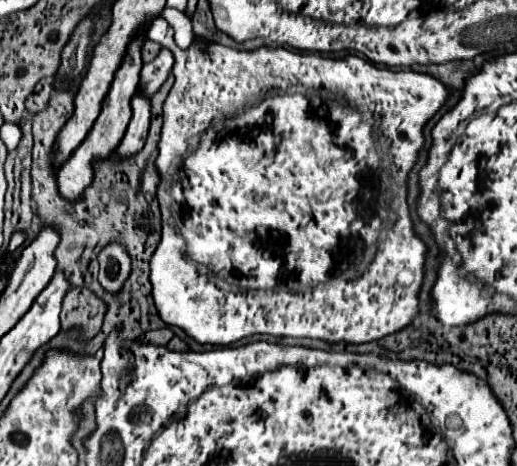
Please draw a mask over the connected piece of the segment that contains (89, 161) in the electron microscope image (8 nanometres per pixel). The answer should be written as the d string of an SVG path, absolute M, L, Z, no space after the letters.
M139 35L127 49L127 55L125 55L125 63L121 63L119 71L115 73L115 79L113 79L113 85L103 101L103 109L101 109L101 115L97 117L93 129L89 131L89 135L85 137L85 141L81 143L81 147L71 155L69 161L65 161L65 165L61 167L61 173L57 175L57 185L59 185L59 195L69 201L69 203L77 203L83 199L85 195L85 189L93 183L93 165L97 159L109 159L109 155L113 155L113 151L119 147L123 135L125 135L125 129L127 129L127 123L131 119L131 97L135 95L137 91L137 85L139 85L139 71L143 67L143 61L141 61L141 43L145 41L143 35Z

